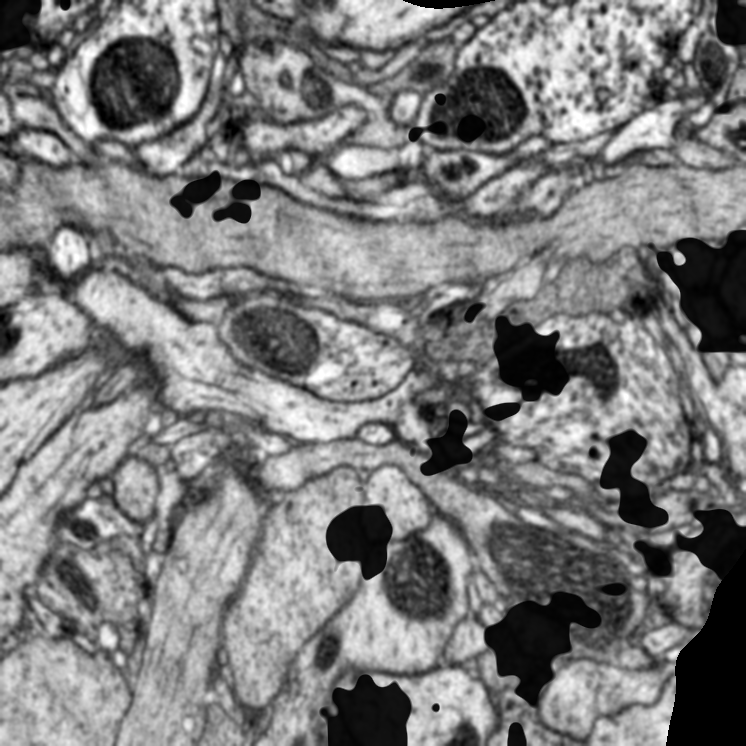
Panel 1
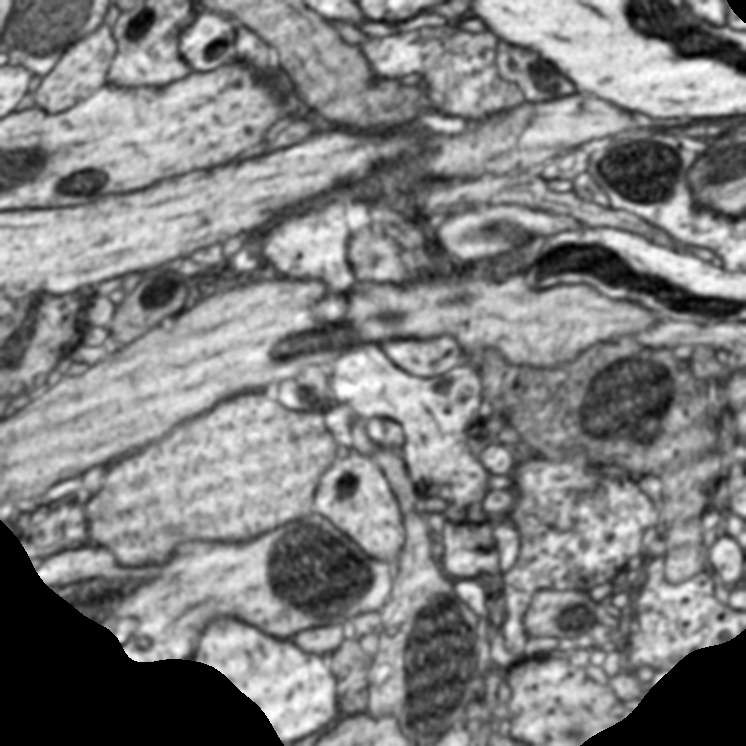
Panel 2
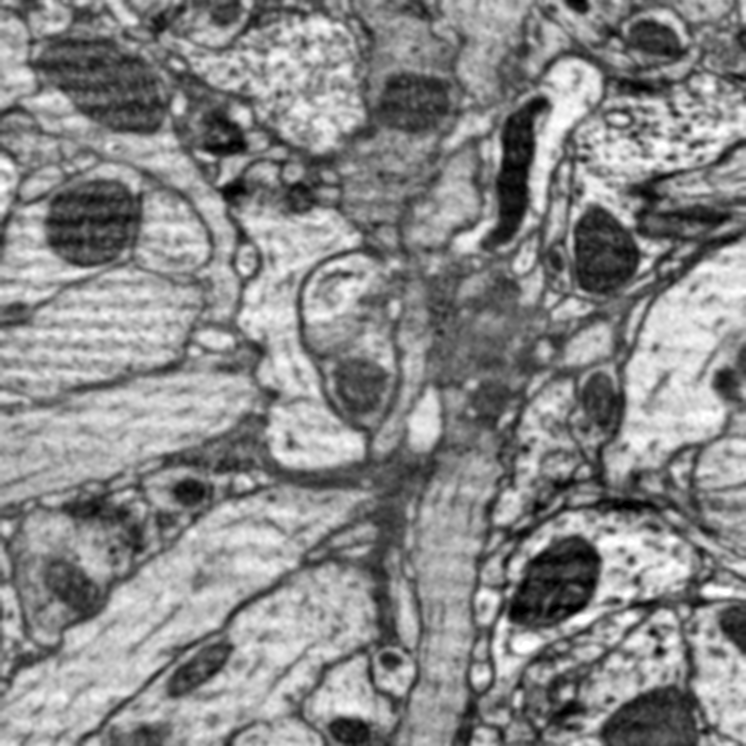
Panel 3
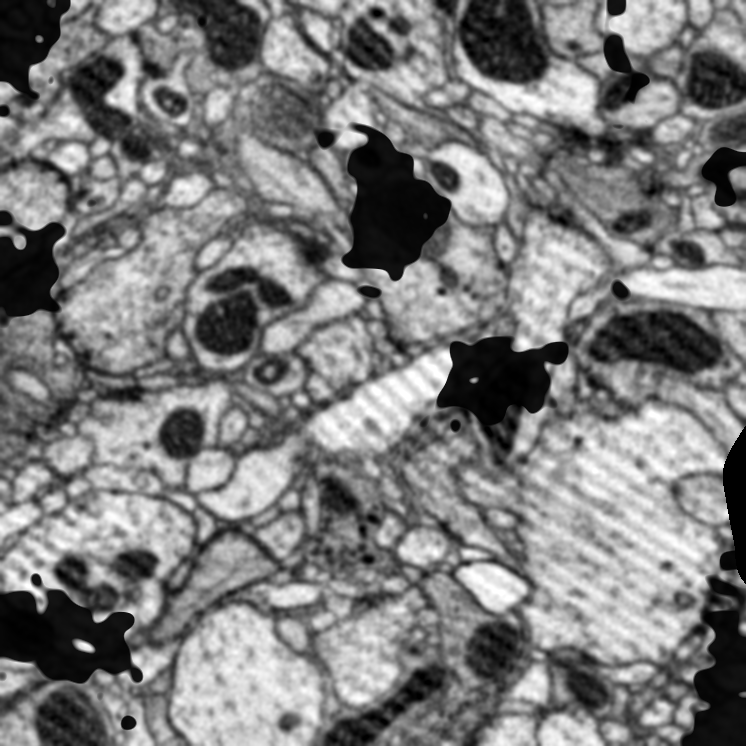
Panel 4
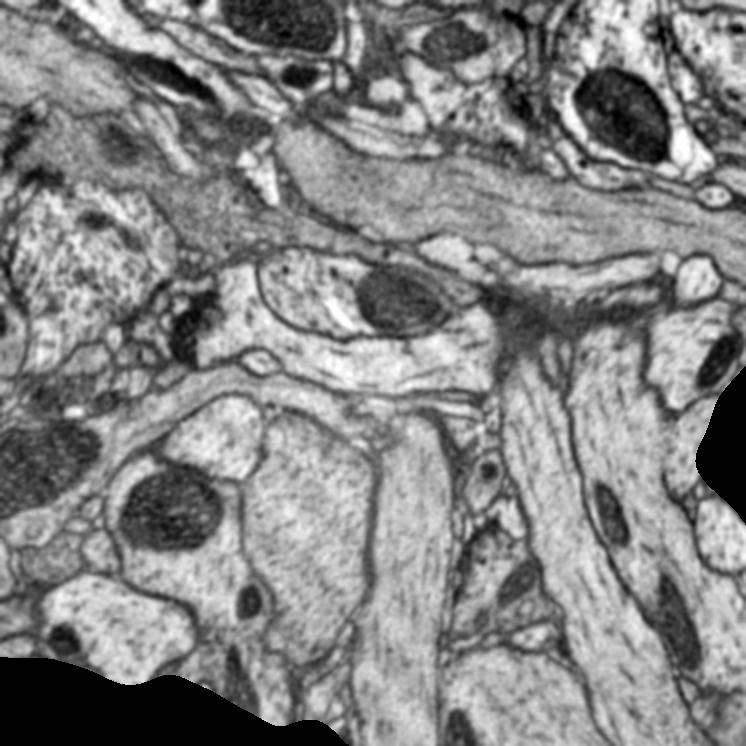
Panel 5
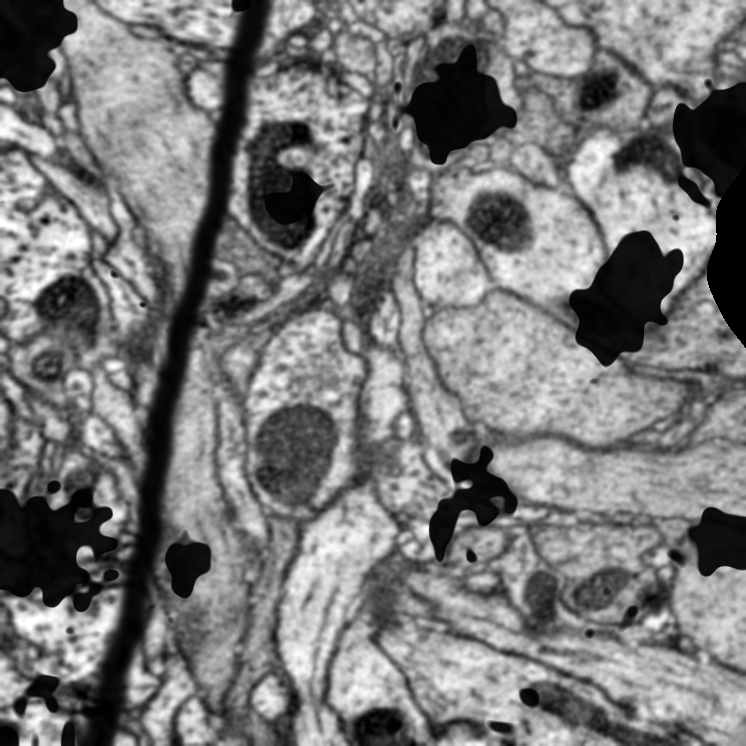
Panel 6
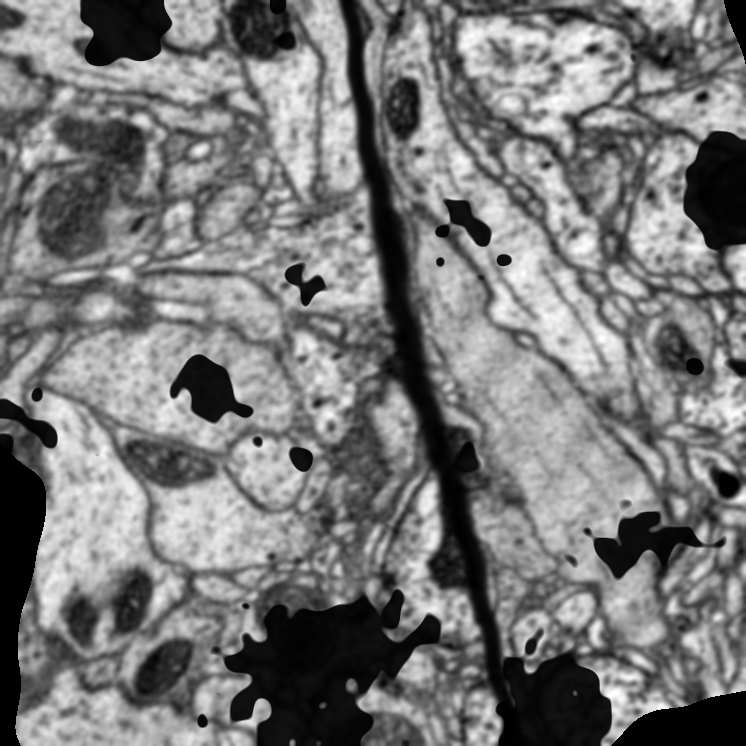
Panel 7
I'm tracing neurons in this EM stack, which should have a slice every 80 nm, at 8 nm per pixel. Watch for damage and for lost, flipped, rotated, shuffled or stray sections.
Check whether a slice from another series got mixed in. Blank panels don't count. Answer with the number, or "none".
4

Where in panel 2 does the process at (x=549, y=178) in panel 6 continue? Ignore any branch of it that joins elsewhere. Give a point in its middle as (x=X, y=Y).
(x=323, y=638)

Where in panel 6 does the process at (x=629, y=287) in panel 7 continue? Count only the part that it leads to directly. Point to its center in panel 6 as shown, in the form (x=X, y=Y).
(x=94, y=433)

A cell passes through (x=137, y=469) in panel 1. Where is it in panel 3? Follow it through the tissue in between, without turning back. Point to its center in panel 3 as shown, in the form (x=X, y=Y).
(x=185, y=488)

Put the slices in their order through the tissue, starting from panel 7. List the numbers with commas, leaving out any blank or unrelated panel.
7, 6, 1, 5, 3, 2

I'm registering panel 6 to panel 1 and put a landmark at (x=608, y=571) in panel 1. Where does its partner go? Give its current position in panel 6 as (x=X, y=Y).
(x=422, y=73)

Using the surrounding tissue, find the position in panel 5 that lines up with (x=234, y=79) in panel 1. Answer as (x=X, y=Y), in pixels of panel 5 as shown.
(x=529, y=64)

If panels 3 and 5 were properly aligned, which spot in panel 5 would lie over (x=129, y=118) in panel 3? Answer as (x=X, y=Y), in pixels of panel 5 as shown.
(x=59, y=466)

